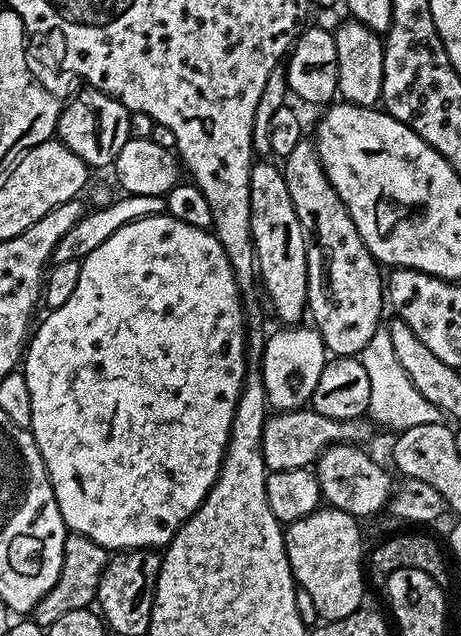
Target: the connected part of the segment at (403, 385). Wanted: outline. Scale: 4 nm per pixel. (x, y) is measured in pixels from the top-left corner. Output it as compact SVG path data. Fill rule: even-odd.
M387 329L376 330L358 358L370 377L368 415L373 424L381 423L382 426L389 427L392 433L399 433L414 425L434 425L441 422L442 413L434 405L430 405L430 401L426 401L426 397L422 397L418 389L414 389L410 377L406 377L406 369L398 365L398 357L394 357Z

